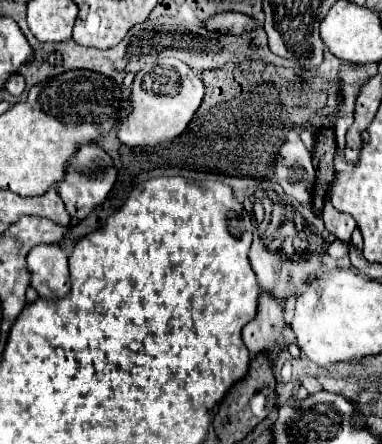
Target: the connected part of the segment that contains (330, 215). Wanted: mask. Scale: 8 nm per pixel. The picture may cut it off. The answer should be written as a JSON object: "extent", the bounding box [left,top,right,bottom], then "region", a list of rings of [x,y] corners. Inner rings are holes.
{"extent":[322,193,356,241],"region":[[[330,193],[326,195],[326,203],[324,203],[324,209],[322,209],[322,219],[324,219],[324,225],[330,233],[334,233],[342,241],[350,241],[350,235],[356,229],[356,221],[354,221],[352,215],[346,215],[346,213],[334,209],[334,205],[330,203]]]}

